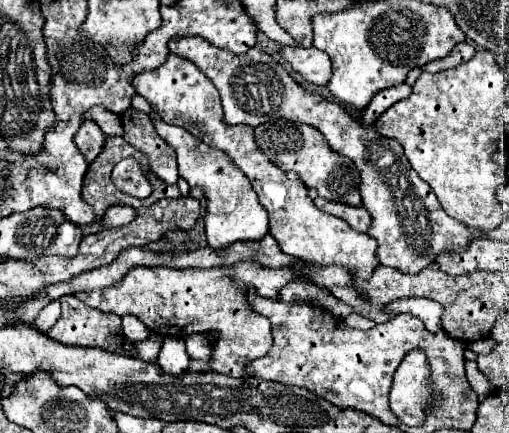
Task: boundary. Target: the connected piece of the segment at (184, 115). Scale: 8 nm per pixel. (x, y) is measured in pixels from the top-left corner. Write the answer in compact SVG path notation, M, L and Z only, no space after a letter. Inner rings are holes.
M170 54L160 68L136 74L132 84L164 122L188 128L188 132L198 136L202 142L222 150L232 164L248 176L254 192L258 194L258 202L270 216L270 234L276 238L284 254L304 260L306 264L342 266L352 274L354 282L368 280L372 276L380 264L376 260L376 240L368 234L356 232L344 220L316 208L300 178L294 172L282 172L260 152L254 142L252 128L224 124L218 90L190 60Z

